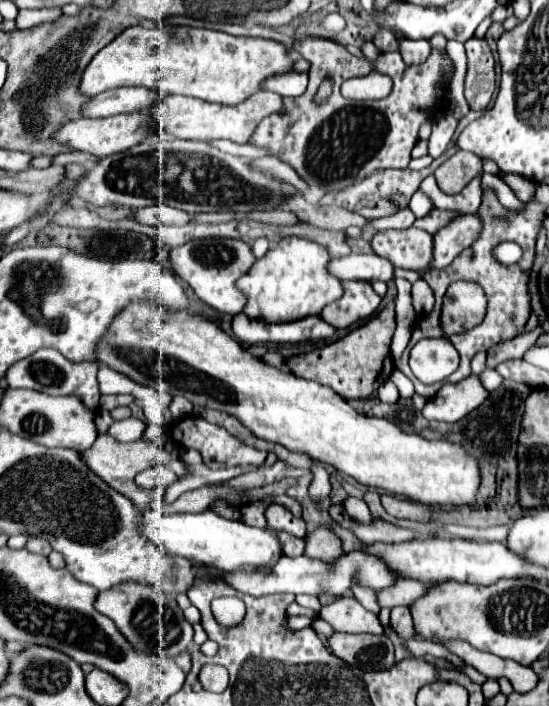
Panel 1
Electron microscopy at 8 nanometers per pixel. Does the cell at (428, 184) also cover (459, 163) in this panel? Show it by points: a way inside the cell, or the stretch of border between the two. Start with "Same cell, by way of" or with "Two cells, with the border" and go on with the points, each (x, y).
Two cells, with the border (433, 175), (437, 180), (439, 189), (443, 193), (456, 195), (471, 182), (473, 177), (482, 173)

